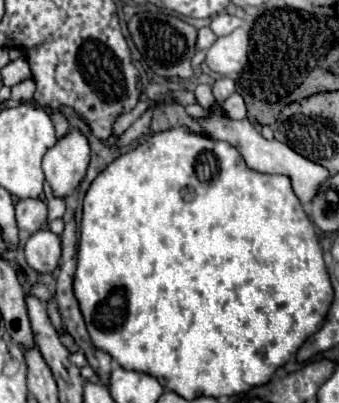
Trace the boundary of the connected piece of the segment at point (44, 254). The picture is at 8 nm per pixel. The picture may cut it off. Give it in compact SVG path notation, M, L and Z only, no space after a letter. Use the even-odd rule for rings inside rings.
M37 230L27 238L23 254L35 272L53 272L61 258L61 240L51 230Z

